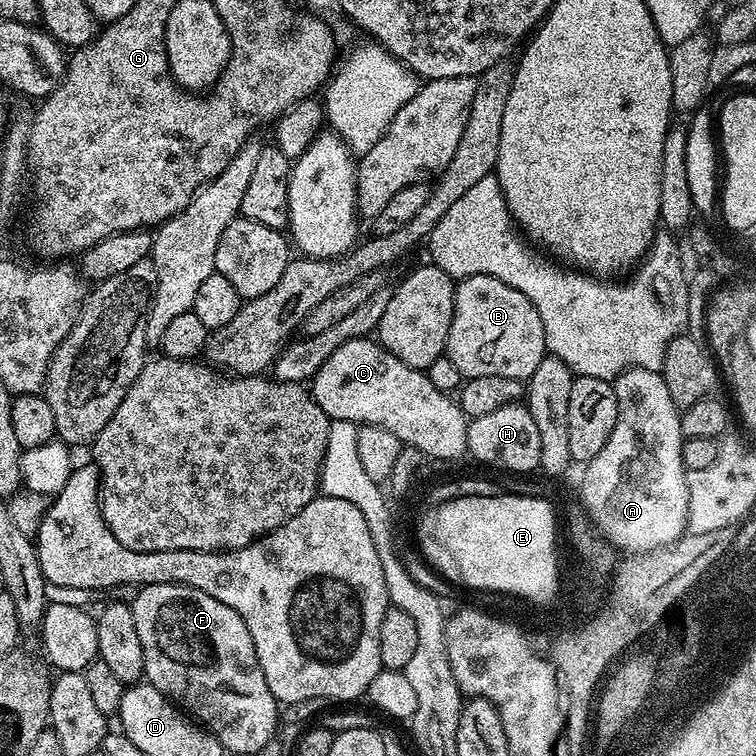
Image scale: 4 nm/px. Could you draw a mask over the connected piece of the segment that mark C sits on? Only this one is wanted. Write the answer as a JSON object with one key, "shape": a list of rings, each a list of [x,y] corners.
{"shape":[[[372,338],[348,340],[338,346],[327,358],[325,364],[310,380],[313,398],[322,406],[329,421],[349,420],[352,424],[363,426],[373,424],[390,430],[401,445],[416,448],[425,458],[436,460],[456,460],[468,452],[469,417],[464,415],[459,403],[449,393],[440,392],[434,382],[430,382],[427,371],[406,366],[394,354],[385,350],[384,345]]]}

